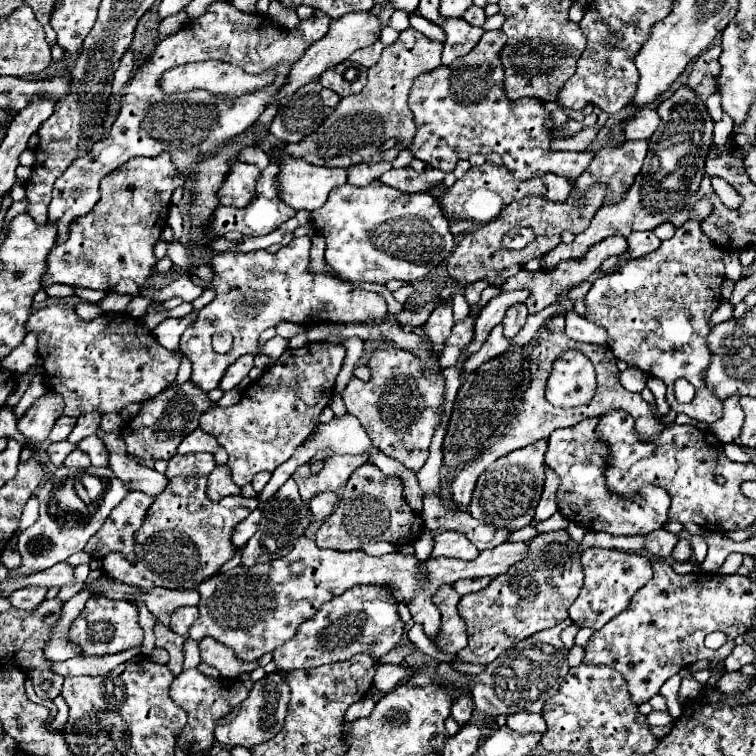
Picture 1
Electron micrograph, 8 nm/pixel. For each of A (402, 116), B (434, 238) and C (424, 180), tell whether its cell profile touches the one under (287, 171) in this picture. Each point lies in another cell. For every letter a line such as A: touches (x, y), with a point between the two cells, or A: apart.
A: touches (309, 162)
B: touches (328, 195)
C: apart

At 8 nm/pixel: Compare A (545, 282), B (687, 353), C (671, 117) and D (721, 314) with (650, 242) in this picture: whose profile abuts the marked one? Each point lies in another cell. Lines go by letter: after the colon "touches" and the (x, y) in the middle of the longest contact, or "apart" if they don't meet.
A: touches (626, 246)
B: touches (645, 254)
C: touches (639, 230)
D: apart

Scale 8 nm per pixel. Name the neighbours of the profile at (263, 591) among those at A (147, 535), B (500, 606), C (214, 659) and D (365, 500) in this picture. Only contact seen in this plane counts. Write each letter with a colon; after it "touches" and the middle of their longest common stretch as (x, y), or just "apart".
A: touches (208, 578)
B: touches (514, 563)
C: touches (229, 647)
D: touches (335, 549)

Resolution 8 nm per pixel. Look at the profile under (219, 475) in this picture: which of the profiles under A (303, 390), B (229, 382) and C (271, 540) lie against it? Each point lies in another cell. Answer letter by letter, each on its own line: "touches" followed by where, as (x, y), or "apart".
A: touches (231, 478)
B: apart
C: apart

